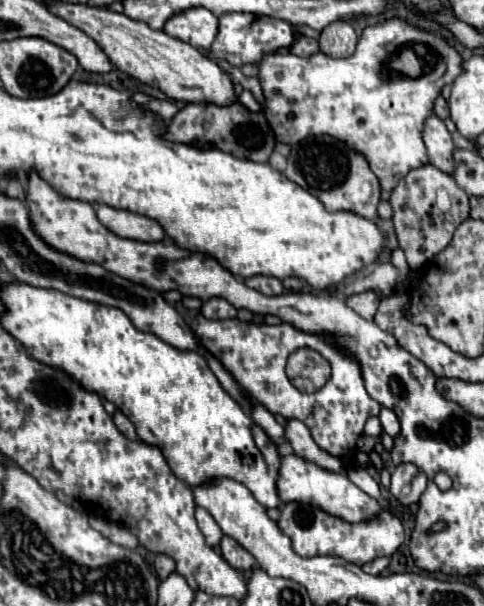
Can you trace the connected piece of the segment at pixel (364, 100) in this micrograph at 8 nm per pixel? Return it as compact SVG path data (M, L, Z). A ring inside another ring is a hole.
M388 18L374 26L366 26L358 38L356 52L350 58L334 60L322 52L314 56L294 56L294 54L264 54L260 66L260 84L266 96L266 118L276 134L278 142L298 144L310 134L330 134L346 142L352 150L366 156L370 170L378 176L384 190L392 192L394 186L410 172L428 164L428 152L422 140L424 120L434 110L434 100L440 96L442 86L452 84L458 74L462 74L462 56L448 44L440 32L426 32L414 24L400 18ZM404 48L414 48L422 62L422 72L418 76L406 76L394 68L394 60Z

